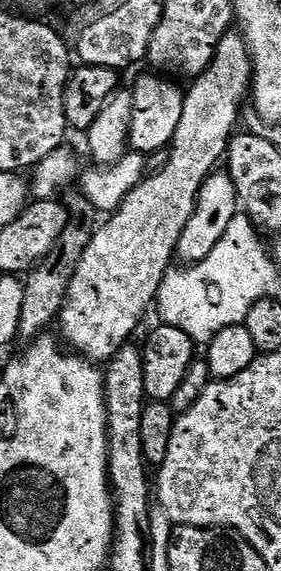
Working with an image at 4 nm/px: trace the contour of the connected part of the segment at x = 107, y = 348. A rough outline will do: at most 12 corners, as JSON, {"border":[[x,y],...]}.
{"border":[[224,35],[167,165],[95,228],[58,320],[89,361],[133,338],[227,156],[253,78]]}

